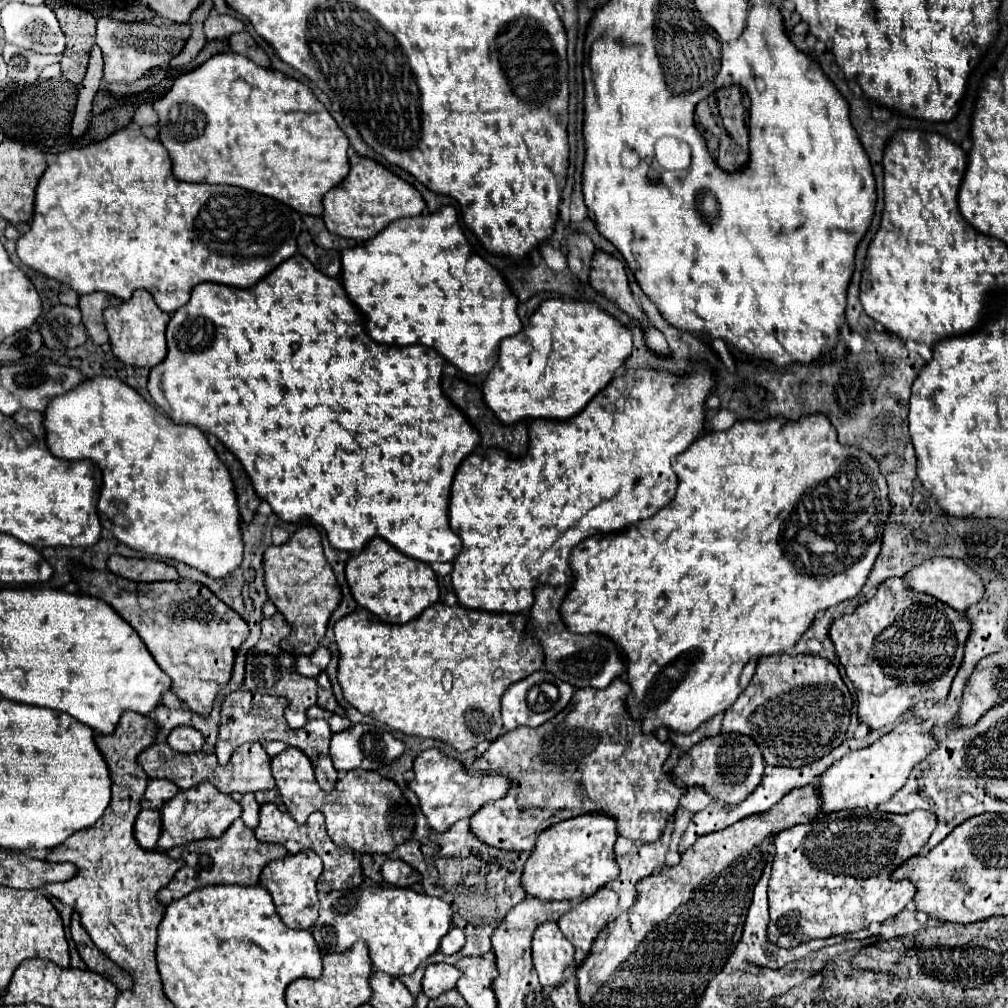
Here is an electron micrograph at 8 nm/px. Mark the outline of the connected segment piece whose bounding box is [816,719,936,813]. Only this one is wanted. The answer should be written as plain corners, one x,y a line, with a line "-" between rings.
918,719
904,721
870,747
852,751
830,765
822,775
816,777
816,787
822,801
820,813
834,813
838,809
856,807
878,807
886,803
906,783
912,767
936,749
936,741
930,731
932,729

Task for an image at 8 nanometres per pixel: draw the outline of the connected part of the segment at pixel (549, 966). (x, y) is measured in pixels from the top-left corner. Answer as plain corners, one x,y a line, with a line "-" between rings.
542,923
532,939
532,963
542,987
560,985
562,973
574,963
574,947
562,935
558,923

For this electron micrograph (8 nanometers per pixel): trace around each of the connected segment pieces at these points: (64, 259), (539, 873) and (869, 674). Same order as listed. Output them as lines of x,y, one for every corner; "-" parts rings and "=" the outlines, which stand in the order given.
120,129
112,135
108,135
106,139
82,147
82,149
68,149
64,153
58,155
56,163
48,165
48,169
44,171
44,175
40,177
40,183
36,187
36,203
34,203
34,215
30,221
30,229
26,233
20,235
20,239
16,241
16,253
20,257
20,261
28,267
32,267
34,271
48,275
60,283
70,285
76,293
94,293
94,291
106,291
108,295
114,295
122,301
128,301
130,295
134,293
134,289
146,289
152,293
156,305
166,311
166,313
174,313
176,309
180,309
188,299
190,299
190,291
194,285
204,283
204,281
212,281
212,283
222,283
222,285
230,285
230,287
252,287
254,283
258,283
260,279
264,279
270,271
274,271
274,267
278,267
280,263
284,263
286,259
290,259
296,253
296,237
300,235
302,229
302,219
300,215
290,209
288,205
270,199
266,195
258,195
240,187
232,187
232,185
208,185
208,183
186,183
180,181
172,175
172,163
168,157
168,151
164,149
164,145
160,141
152,141
146,139
138,129
=
588,813
566,819
548,827
538,835
536,845
524,865
520,885
526,895
540,901
584,901
594,895
602,885
608,885
618,875
614,859
616,823
608,815
=
902,579
884,581
868,603
836,619
828,637
856,689
860,723
880,729
894,723
920,701
944,703
962,663
968,633
970,621
964,613
946,607
946,603
930,595
906,591

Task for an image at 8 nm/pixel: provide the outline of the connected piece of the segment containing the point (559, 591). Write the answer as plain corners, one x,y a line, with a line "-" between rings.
552,585
534,587
534,605
530,611
530,631
534,631
534,635
540,637
542,651
546,653
544,669
550,671
552,675
558,675
558,679
570,683
574,689
582,689
582,687
604,689
626,671
626,665
622,661
622,655
618,653
618,647
610,643
608,637
592,635
592,633
590,635
570,635
564,629
558,609
560,609
560,603
566,591
568,587
552,587

